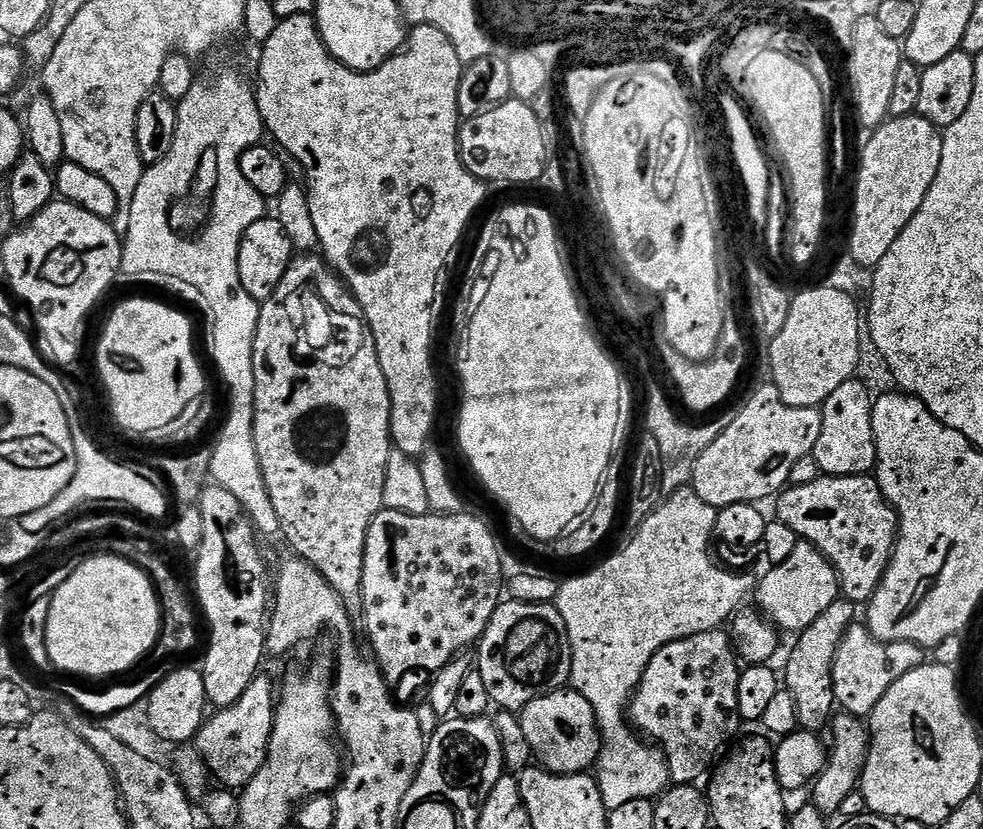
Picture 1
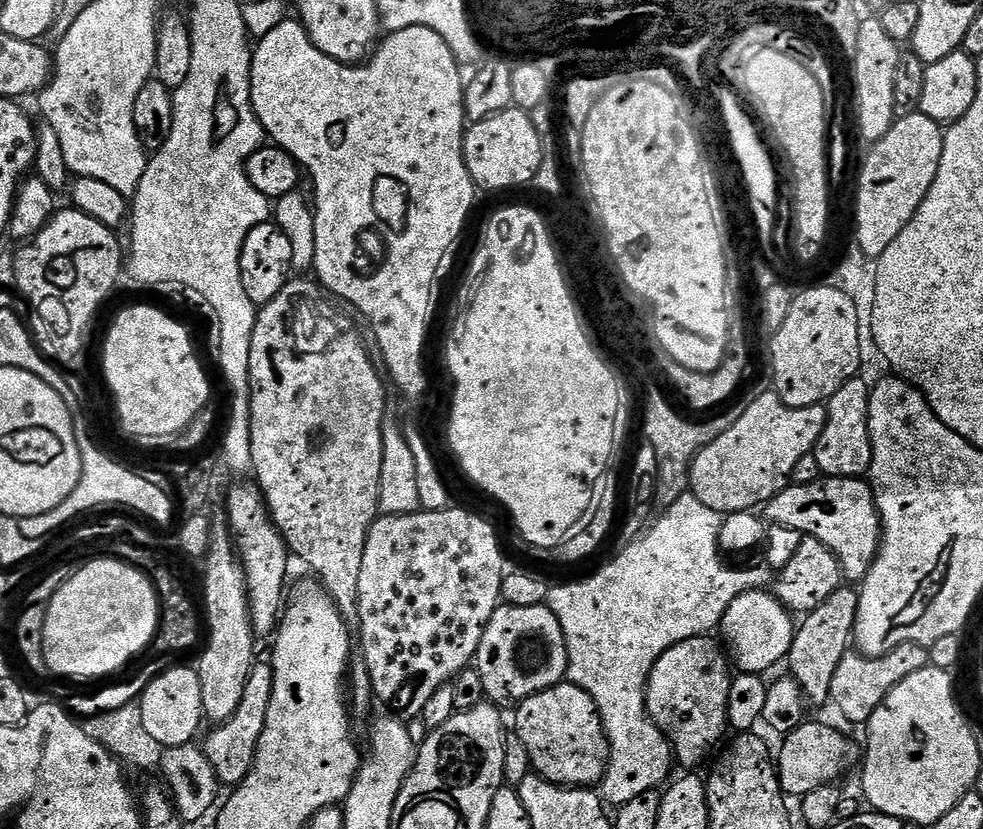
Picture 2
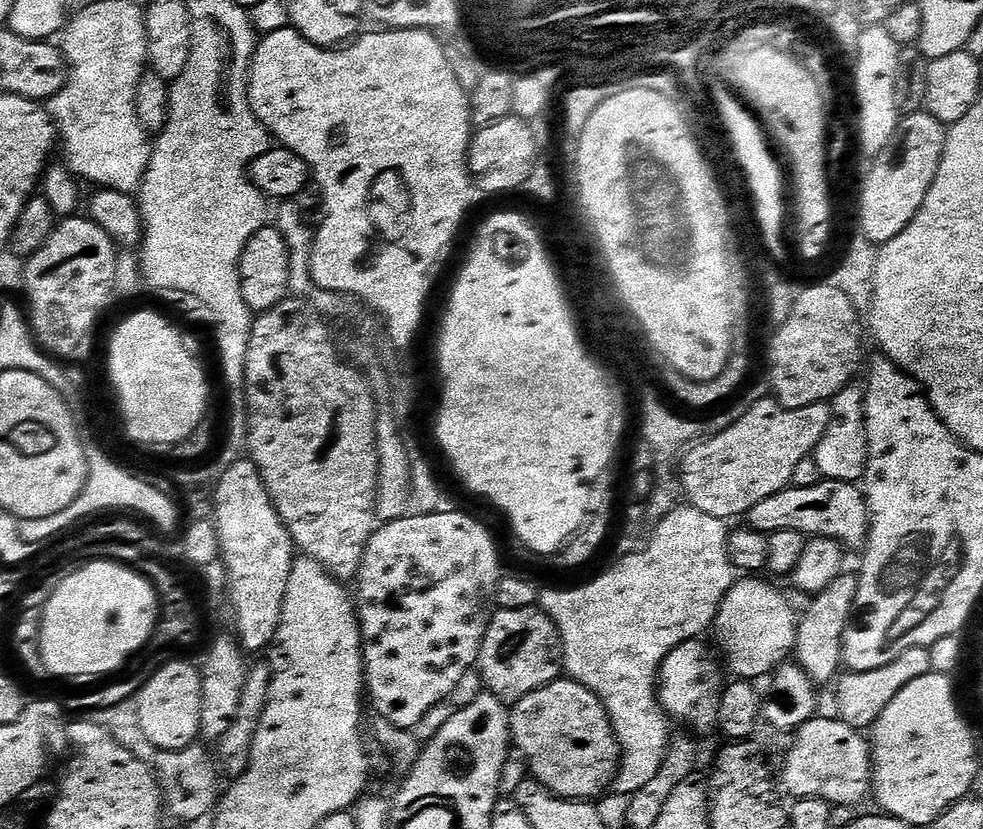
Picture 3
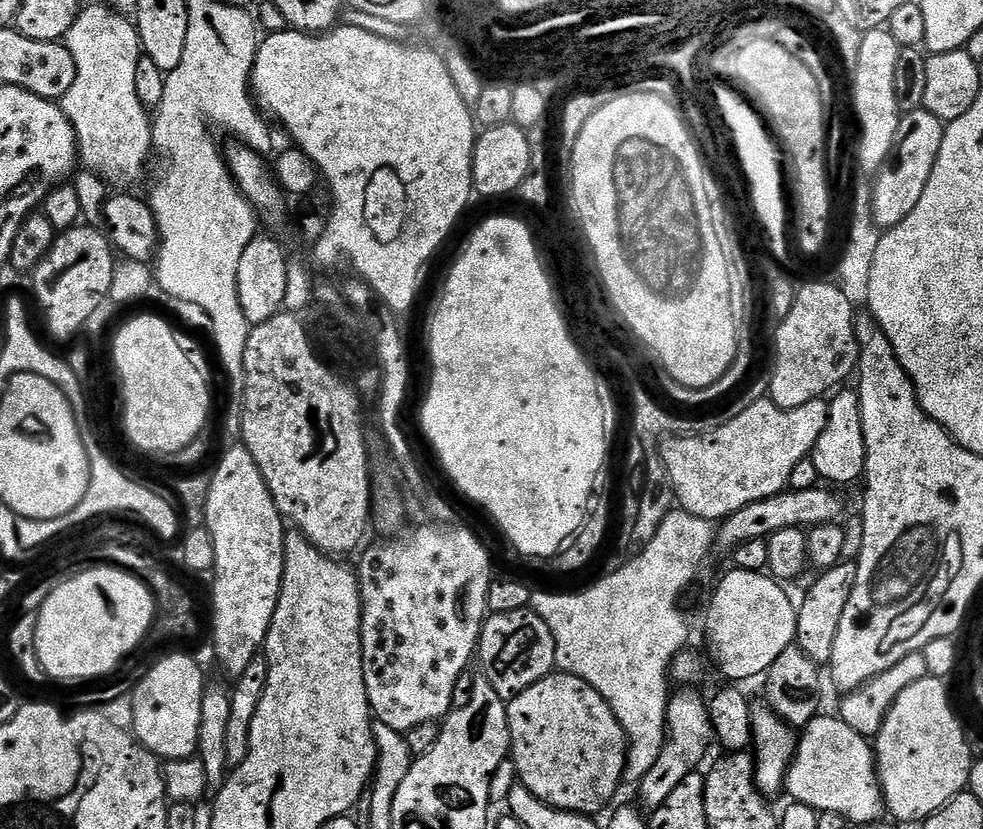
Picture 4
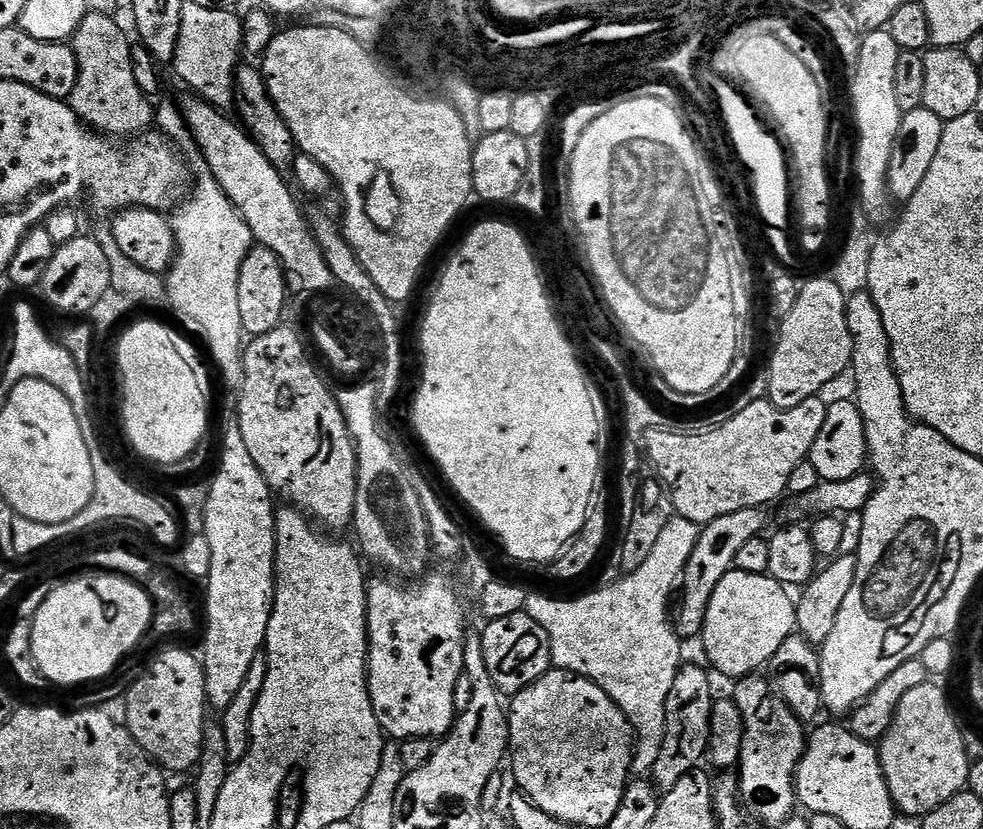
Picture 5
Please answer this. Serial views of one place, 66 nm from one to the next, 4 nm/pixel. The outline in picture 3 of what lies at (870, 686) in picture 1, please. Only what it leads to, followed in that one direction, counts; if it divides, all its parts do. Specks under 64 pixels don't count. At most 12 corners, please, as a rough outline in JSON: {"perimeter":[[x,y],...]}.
{"perimeter":[[927,648],[878,670],[845,671],[835,715],[871,729],[894,694],[932,671]]}

